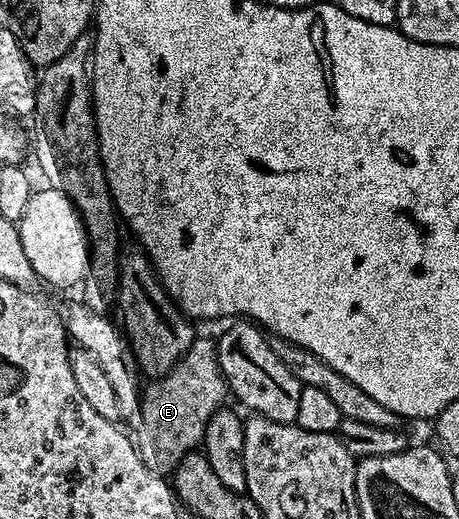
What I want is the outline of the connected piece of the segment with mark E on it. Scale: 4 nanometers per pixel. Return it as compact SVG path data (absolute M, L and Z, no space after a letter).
M197 338L175 363L169 374L152 379L142 389L137 421L139 456L149 470L160 474L174 473L175 467L203 443L205 426L218 408L224 407L229 393L217 362L216 341Z

